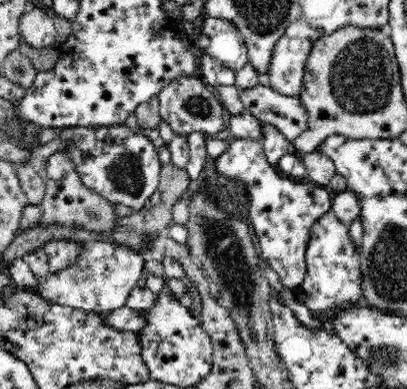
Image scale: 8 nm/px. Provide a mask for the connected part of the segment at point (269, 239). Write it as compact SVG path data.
M229 139L223 155L215 159L217 173L235 181L233 187L243 189L247 199L247 219L255 229L259 249L267 263L279 273L285 289L297 289L307 277L307 241L311 235L311 225L333 209L333 193L327 187L313 183L293 183L289 177L281 175L269 161L263 149L263 141L255 139Z

